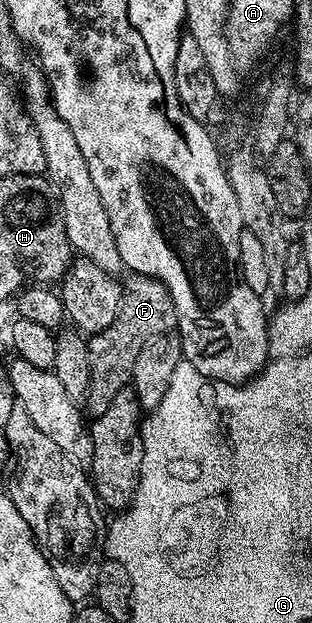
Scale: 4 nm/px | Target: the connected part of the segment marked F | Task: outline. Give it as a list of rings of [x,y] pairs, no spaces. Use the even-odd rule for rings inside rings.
[[[132,274],[123,281],[118,314],[106,330],[93,332],[87,337],[90,350],[90,386],[86,397],[86,408],[93,417],[106,414],[110,402],[123,388],[129,387],[138,354],[152,336],[171,333],[176,328],[176,311],[170,298],[170,290],[161,280],[153,276]]]

